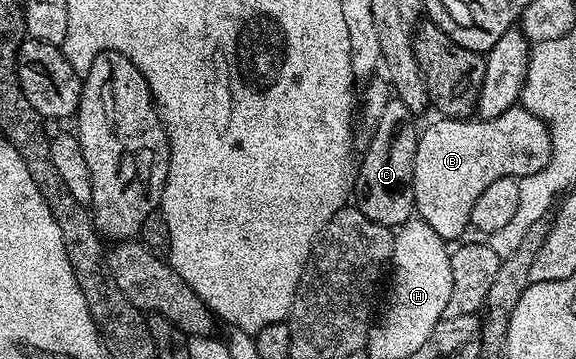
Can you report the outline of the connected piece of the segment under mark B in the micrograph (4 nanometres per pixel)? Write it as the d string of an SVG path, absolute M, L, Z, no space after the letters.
M519 106L506 110L497 117L483 120L479 118L436 118L428 129L421 131L416 137L416 153L414 154L414 178L412 179L412 202L414 212L419 219L434 230L446 242L459 241L464 231L470 228L470 210L474 210L474 202L482 195L482 190L490 186L490 182L498 182L498 178L507 176L521 177L534 174L546 166L552 153L552 143L548 128L530 110Z

